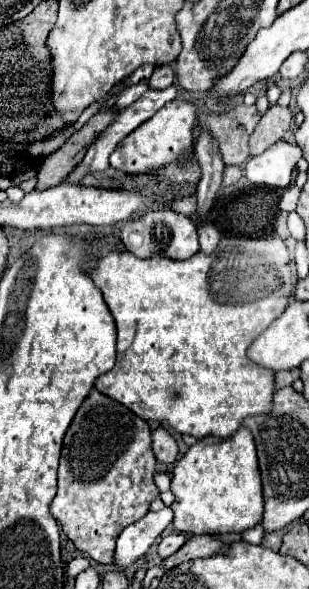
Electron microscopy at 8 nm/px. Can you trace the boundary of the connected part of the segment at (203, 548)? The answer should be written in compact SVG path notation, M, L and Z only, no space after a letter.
M196 535L192 539L186 541L186 545L174 553L172 557L164 559L162 565L166 569L172 569L174 565L180 565L184 561L192 561L192 559L200 559L200 557L212 557L222 553L222 549L226 549L228 545L224 541L220 541L220 537L214 535Z

